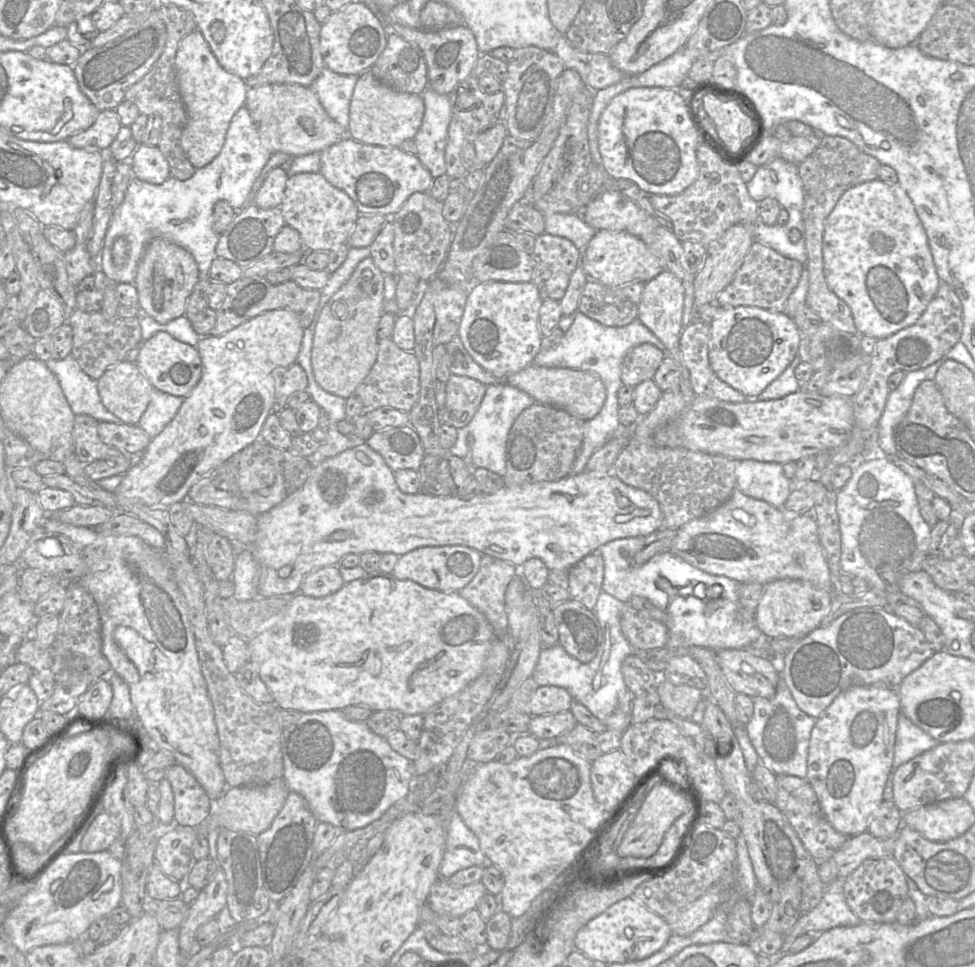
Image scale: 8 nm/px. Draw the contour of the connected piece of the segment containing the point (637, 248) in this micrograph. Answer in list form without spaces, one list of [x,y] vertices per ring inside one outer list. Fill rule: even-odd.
[[[598,230],[581,250],[581,267],[588,279],[609,287],[648,282],[664,269],[660,259],[638,237],[622,231]]]

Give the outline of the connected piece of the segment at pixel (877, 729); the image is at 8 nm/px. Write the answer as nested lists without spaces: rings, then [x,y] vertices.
[[[853,686],[841,692],[816,719],[811,731],[806,779],[818,798],[821,810],[838,832],[847,837],[861,834],[883,801],[883,791],[892,768],[900,701],[895,688]]]

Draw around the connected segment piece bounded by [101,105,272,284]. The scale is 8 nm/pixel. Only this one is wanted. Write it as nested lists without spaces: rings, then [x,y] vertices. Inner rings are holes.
[[[240,107],[234,114],[228,127],[224,145],[220,153],[206,166],[195,170],[193,176],[185,181],[169,177],[161,184],[151,184],[136,177],[132,177],[123,202],[112,213],[112,217],[104,238],[101,249],[101,268],[112,283],[135,283],[138,265],[144,256],[147,245],[156,238],[163,238],[174,242],[194,257],[198,269],[199,279],[210,279],[210,267],[216,256],[216,246],[219,235],[212,227],[212,214],[215,203],[224,200],[236,211],[244,207],[246,198],[251,188],[268,162],[272,152],[262,144],[255,125],[252,121],[247,107]],[[123,237],[129,245],[129,255],[125,264],[117,266],[112,260],[112,247],[114,241]]]

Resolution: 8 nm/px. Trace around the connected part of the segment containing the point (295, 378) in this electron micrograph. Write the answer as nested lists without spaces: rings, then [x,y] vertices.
[[[297,362],[288,368],[277,367],[273,371],[273,377],[276,390],[272,412],[279,413],[287,407],[288,398],[294,392],[306,390],[308,377],[305,370]]]

